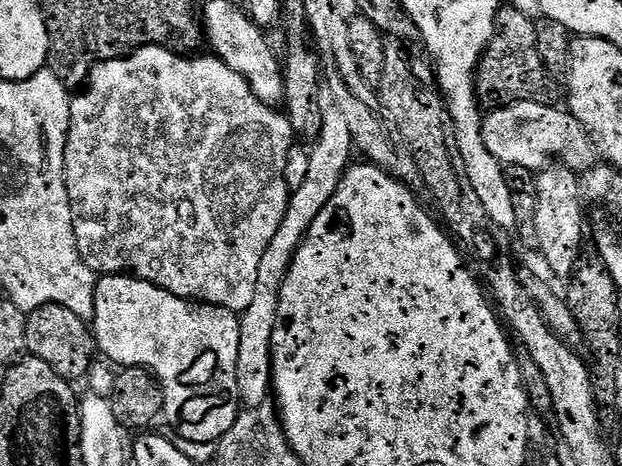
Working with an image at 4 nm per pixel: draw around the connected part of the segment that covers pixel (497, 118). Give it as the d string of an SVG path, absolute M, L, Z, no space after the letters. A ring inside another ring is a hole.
M518 101L511 102L498 109L494 113L489 113L483 118L482 131L486 147L499 163L508 166L516 165L530 171L547 168L553 158L560 159L569 170L581 173L597 164L596 151L590 138L590 131L577 119L569 110L559 106L537 104L536 102Z

